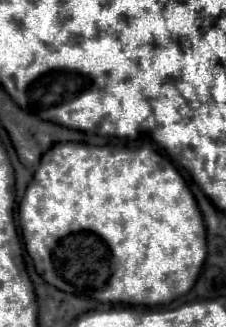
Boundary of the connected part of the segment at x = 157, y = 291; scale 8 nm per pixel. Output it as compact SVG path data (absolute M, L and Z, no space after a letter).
M57 143L53 145L43 157L41 165L35 171L31 183L27 185L27 191L19 203L19 225L25 239L25 249L32 258L35 269L49 285L55 285L57 289L79 293L83 297L91 297L105 303L127 303L127 305L165 305L173 299L185 295L187 291L177 291L177 283L189 283L189 289L195 285L197 275L203 267L203 261L207 257L207 241L205 241L205 223L199 211L197 201L193 203L193 193L189 191L183 177L177 173L175 165L159 155L151 145L137 147L137 149L119 149L119 147L97 147L87 143Z

